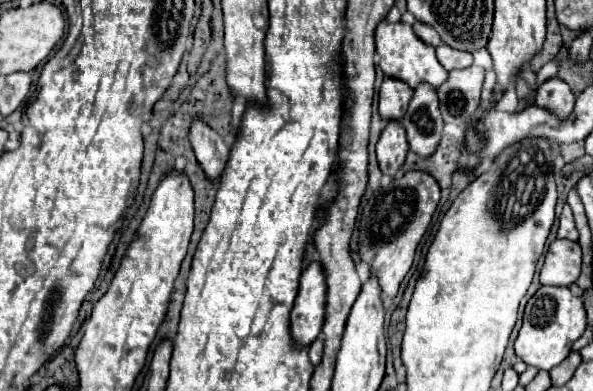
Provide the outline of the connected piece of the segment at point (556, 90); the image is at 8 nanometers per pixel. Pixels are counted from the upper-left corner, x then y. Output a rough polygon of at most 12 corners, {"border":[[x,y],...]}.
{"border":[[559,78],[539,86],[535,106],[569,118],[575,94]]}

